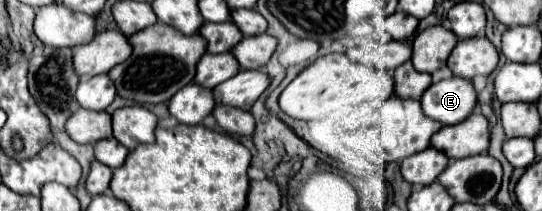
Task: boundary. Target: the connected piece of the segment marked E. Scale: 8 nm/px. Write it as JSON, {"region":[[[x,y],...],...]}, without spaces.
{"region":[[[446,78],[440,80],[438,84],[432,84],[420,98],[422,112],[448,126],[448,124],[458,124],[466,120],[476,104],[476,92],[470,80],[462,78]]]}

